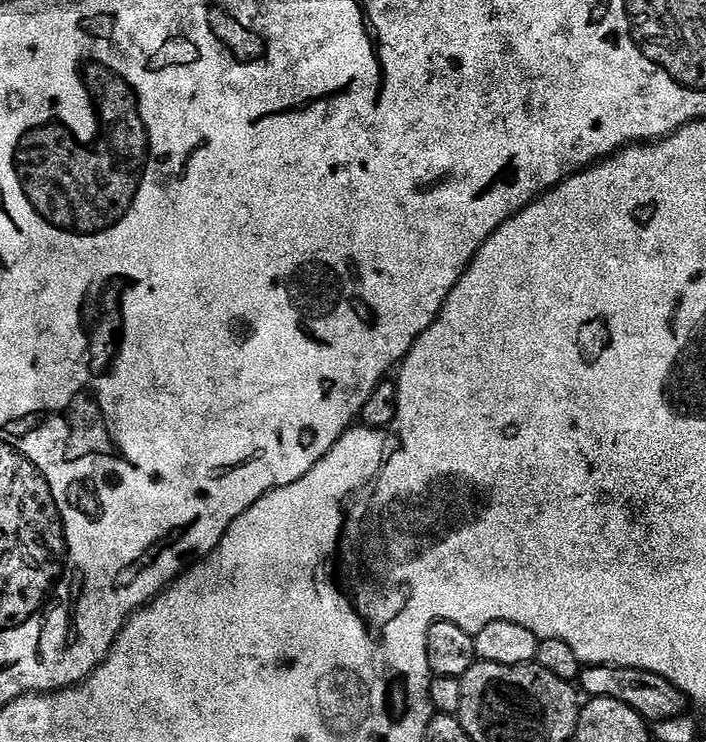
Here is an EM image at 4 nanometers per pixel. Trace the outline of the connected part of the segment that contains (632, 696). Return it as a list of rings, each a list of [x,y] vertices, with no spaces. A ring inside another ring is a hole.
[[[590,664],[581,667],[578,688],[585,697],[597,700],[598,698],[614,698],[614,702],[622,702],[630,706],[642,717],[645,722],[652,720],[675,721],[683,717],[686,697],[678,686],[674,686],[666,678],[654,674],[650,670],[637,668],[623,668],[617,664]]]

